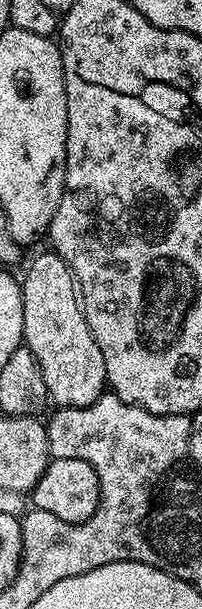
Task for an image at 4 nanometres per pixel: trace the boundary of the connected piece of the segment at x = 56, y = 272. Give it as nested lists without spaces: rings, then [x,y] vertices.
[[[55,252],[40,254],[28,266],[28,271],[22,277],[22,324],[24,325],[23,345],[28,346],[36,357],[46,382],[48,397],[57,407],[89,406],[105,393],[108,377],[106,364],[102,360],[102,352],[98,352],[98,344],[86,324],[84,308],[80,304],[80,295],[76,278],[72,269]]]

